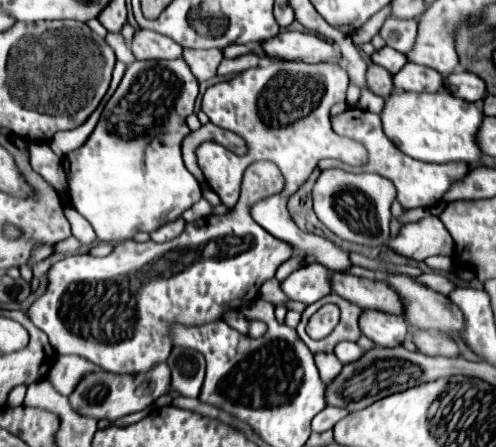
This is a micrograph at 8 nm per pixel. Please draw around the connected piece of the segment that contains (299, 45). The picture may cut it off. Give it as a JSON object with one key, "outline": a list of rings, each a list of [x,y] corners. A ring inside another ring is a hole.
{"outline":[[[282,30],[278,36],[272,36],[262,42],[262,50],[266,56],[280,58],[280,60],[294,60],[294,62],[326,62],[334,60],[338,62],[340,52],[334,44],[326,42],[324,38],[316,34],[306,32],[290,32]]]}

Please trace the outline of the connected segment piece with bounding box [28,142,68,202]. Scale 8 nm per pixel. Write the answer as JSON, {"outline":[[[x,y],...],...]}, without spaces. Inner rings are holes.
{"outline":[[[32,142],[28,146],[30,150],[30,164],[32,168],[42,174],[68,202],[68,180],[66,180],[66,172],[60,164],[60,158],[52,152],[52,148],[46,142]]]}

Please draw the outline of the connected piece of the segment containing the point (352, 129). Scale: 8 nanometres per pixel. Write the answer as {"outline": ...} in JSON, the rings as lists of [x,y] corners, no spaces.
{"outline":[[[358,112],[356,120],[334,120],[330,118],[332,122],[332,130],[340,136],[346,136],[346,138],[352,138],[352,140],[358,140],[366,146],[368,150],[368,164],[366,166],[358,166],[358,168],[352,168],[352,166],[346,166],[338,160],[322,160],[318,164],[320,170],[328,170],[328,168],[342,168],[346,172],[374,172],[374,174],[380,174],[388,180],[394,182],[396,190],[398,190],[398,202],[402,204],[404,210],[412,210],[412,208],[432,208],[434,204],[438,204],[444,196],[444,192],[452,186],[452,182],[460,180],[466,176],[468,172],[468,164],[464,162],[448,162],[448,164],[424,164],[420,160],[414,160],[410,156],[406,156],[404,152],[400,152],[388,138],[386,134],[382,132],[382,124],[380,124],[380,116],[378,114],[372,114],[372,112]]]}

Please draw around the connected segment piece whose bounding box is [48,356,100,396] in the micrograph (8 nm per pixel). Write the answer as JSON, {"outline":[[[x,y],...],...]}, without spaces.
{"outline":[[[60,356],[52,366],[48,380],[60,394],[68,396],[72,388],[80,382],[80,376],[88,374],[90,370],[100,370],[100,368],[80,356]]]}

